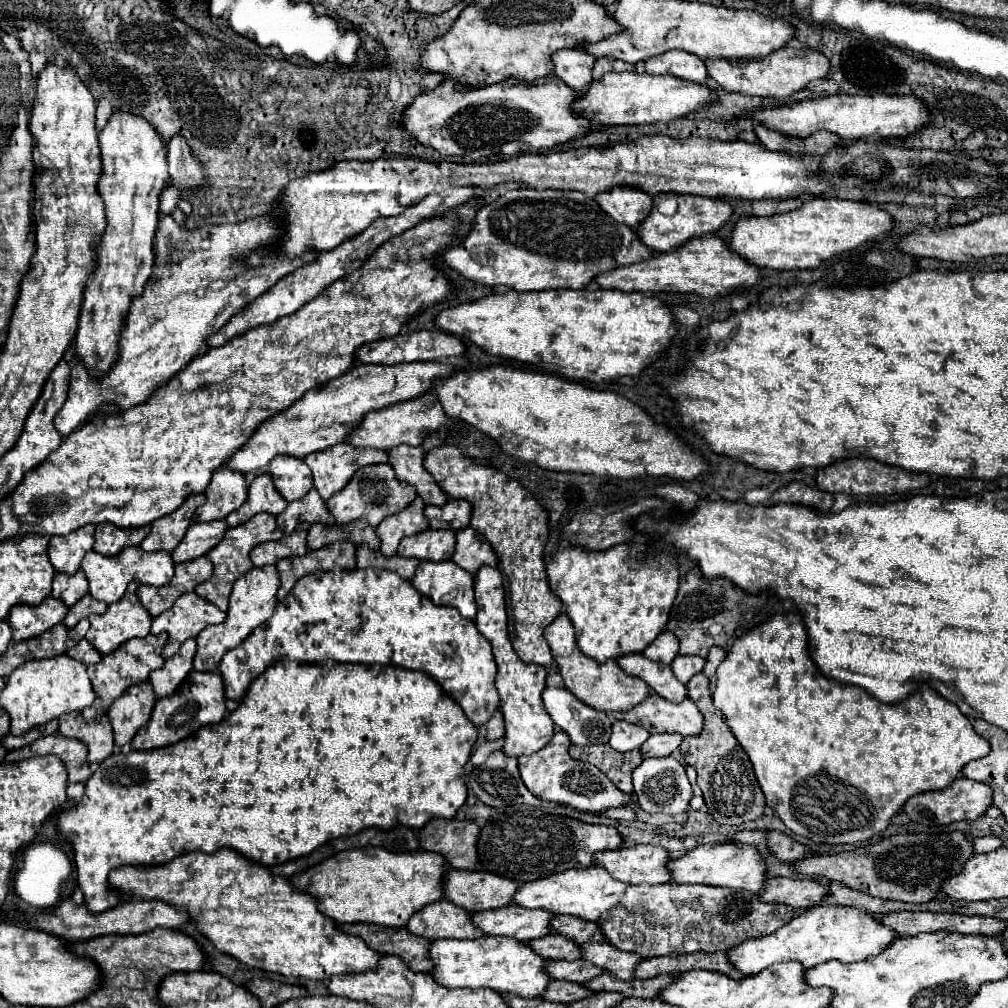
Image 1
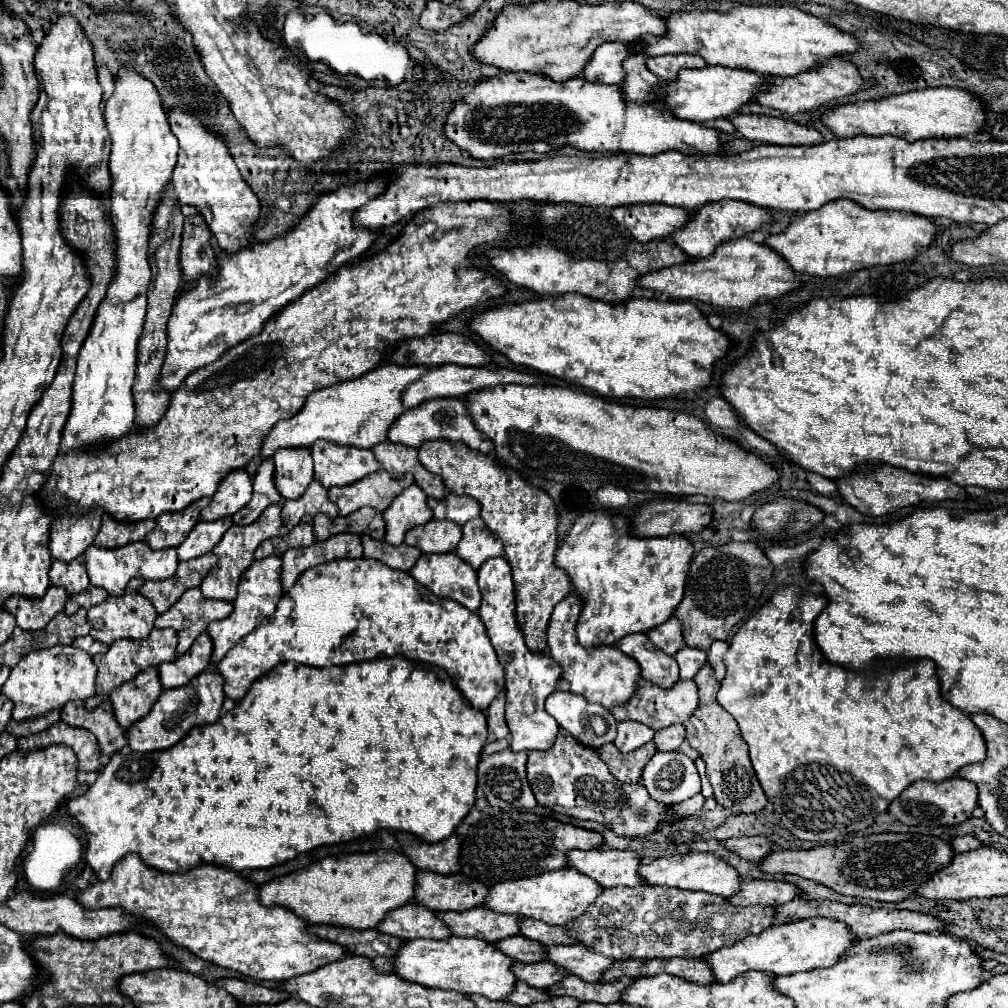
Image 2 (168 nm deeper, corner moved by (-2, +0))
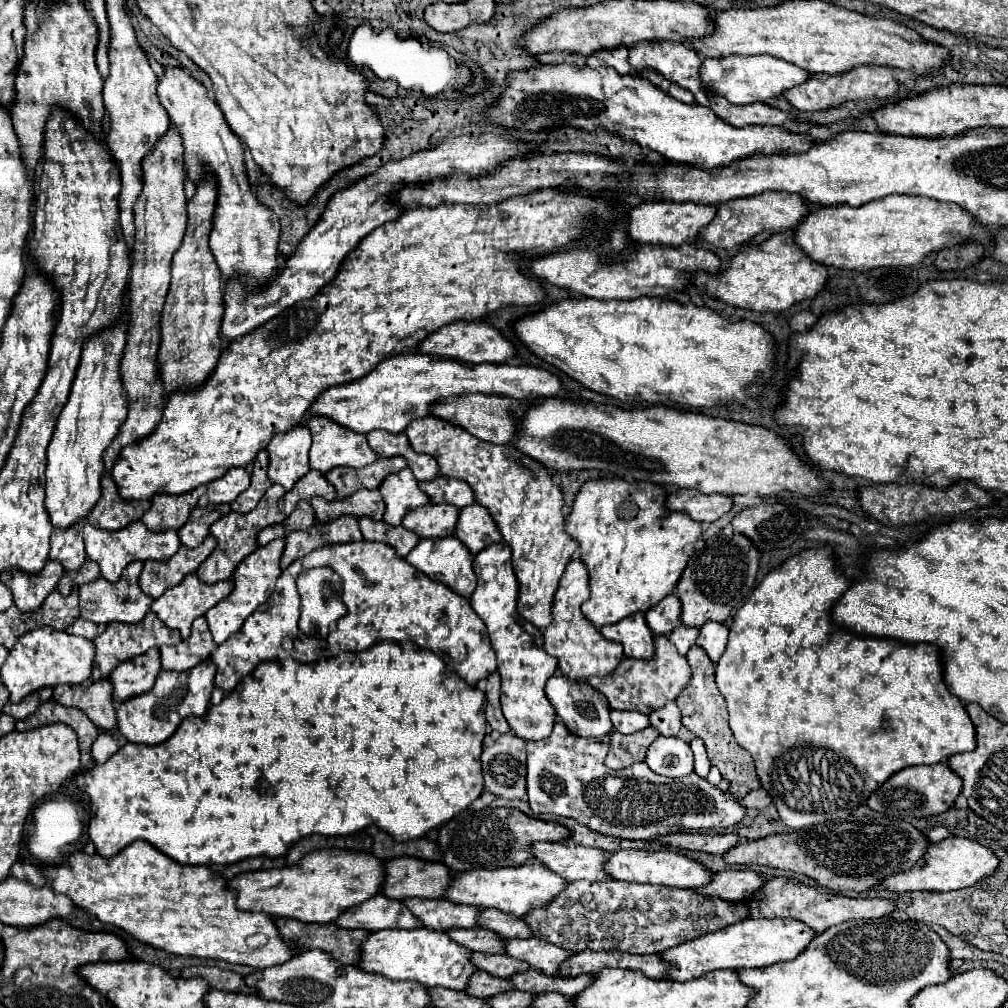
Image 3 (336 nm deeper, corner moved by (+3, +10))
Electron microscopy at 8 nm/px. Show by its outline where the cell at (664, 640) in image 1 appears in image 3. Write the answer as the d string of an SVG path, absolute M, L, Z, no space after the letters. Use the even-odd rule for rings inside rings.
M669 594L665 600L645 612L647 624L655 636L667 636L671 630L675 630L679 626L679 616L681 602L675 594Z

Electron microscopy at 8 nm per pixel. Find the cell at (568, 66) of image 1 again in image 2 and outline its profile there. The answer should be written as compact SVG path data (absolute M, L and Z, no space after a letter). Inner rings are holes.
M606 42L594 50L590 62L584 66L582 78L588 82L620 84L624 80L622 60L630 54L630 48L620 42Z

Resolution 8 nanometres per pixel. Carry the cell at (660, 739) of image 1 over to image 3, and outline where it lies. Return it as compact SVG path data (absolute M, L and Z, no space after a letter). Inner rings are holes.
M667 702L663 708L649 714L649 722L663 736L677 736L681 728L681 712L675 702Z

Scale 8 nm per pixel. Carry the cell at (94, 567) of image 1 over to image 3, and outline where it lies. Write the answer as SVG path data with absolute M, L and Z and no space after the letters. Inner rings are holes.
M137 520L135 524L129 524L129 528L123 530L101 530L95 528L91 524L85 524L83 528L83 538L85 538L85 550L87 550L87 558L95 560L101 568L101 576L109 582L117 582L123 568L129 562L135 560L169 560L181 546L177 530L159 530L153 532L149 528L145 528L145 524L141 520Z

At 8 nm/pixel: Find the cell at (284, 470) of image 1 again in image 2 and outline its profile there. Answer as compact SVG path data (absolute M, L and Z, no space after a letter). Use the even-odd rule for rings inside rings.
M282 448L274 454L274 464L274 482L284 498L300 498L314 480L312 456L306 448Z

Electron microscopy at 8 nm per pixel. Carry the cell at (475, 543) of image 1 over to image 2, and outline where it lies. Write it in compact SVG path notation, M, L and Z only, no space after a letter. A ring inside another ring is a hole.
M480 518L466 522L462 526L462 534L464 536L456 548L456 554L464 562L468 562L474 570L478 570L482 566L482 562L486 562L488 558L504 556L504 546L502 546L500 538L496 538L496 534L486 530L486 526Z

